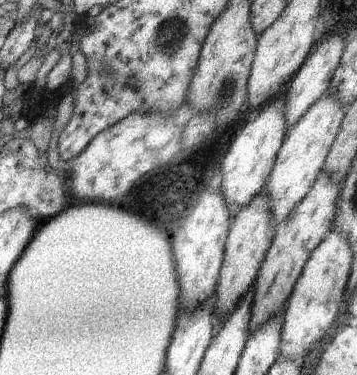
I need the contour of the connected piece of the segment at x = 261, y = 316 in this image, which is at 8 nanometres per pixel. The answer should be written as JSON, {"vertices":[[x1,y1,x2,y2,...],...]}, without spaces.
{"vertices":[[322,170,304,200,290,212,290,216,286,216,286,220,282,220,275,227,272,244,262,261,254,284,254,298,250,306,251,332,258,330,270,318,281,316,306,261,324,240,326,233,333,228,339,194,340,185,334,184,330,176]]}

